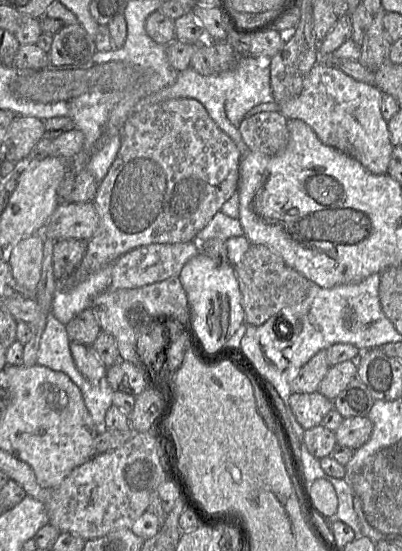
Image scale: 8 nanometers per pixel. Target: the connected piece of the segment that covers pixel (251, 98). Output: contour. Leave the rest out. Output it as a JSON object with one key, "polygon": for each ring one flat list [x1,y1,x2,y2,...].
{"polygon":[[239,56,235,65,227,71,217,75,204,76,189,67,177,74,175,82,153,94,141,98,133,107,138,112,144,107,176,98,192,98,199,101,207,110,217,126,224,131,241,151,241,159,248,152,237,126,233,125,226,116,225,108,232,111,232,118,236,114,238,122,256,105,274,102,270,82,271,59,265,56]]}

